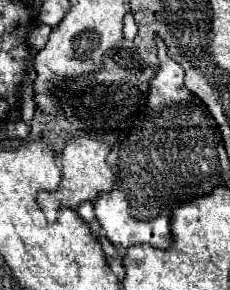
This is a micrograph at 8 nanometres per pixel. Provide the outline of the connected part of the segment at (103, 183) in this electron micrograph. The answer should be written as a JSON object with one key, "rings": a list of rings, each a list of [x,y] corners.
{"rings":[[[86,136],[80,138],[70,138],[62,150],[62,182],[58,184],[58,188],[54,192],[46,192],[40,190],[38,194],[38,206],[42,208],[42,212],[46,214],[46,218],[50,220],[52,212],[60,206],[72,208],[76,210],[76,206],[82,200],[94,200],[98,194],[108,192],[114,184],[114,172],[112,168],[106,164],[106,156],[110,152],[110,146],[106,142],[100,140],[92,140]]]}

